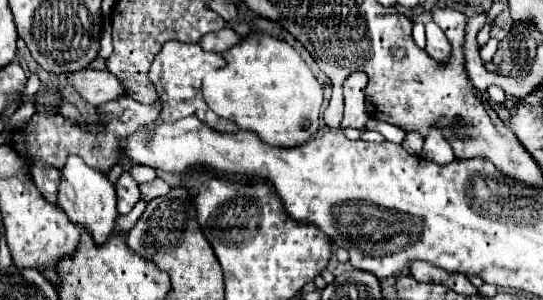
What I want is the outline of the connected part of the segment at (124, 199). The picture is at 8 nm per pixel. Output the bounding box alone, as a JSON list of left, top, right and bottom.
[116,173,140,215]

